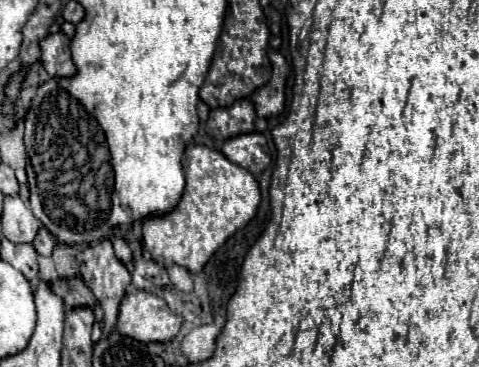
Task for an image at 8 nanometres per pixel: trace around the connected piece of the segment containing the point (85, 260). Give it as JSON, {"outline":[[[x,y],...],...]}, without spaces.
{"outline":[[[103,241],[101,245],[91,245],[87,247],[81,255],[79,255],[79,269],[81,269],[81,277],[85,281],[85,285],[93,291],[93,295],[97,297],[97,301],[101,303],[103,307],[103,313],[105,313],[105,327],[103,327],[103,335],[111,335],[111,331],[115,329],[115,323],[117,323],[117,315],[119,315],[119,305],[121,305],[121,299],[127,295],[127,287],[131,285],[131,275],[129,271],[125,269],[125,265],[115,257],[113,253],[113,245],[111,241]]]}

